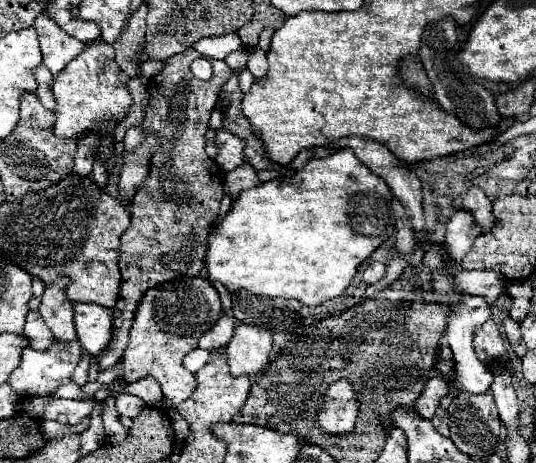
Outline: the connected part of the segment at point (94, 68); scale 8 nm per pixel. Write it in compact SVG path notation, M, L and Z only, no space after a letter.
M102 40L92 42L80 56L76 56L54 80L52 86L56 98L56 124L54 134L62 140L80 140L84 134L98 126L102 142L96 148L96 158L104 160L106 174L114 174L116 150L114 150L114 130L128 116L132 96L122 78L122 70L114 62L114 48Z

